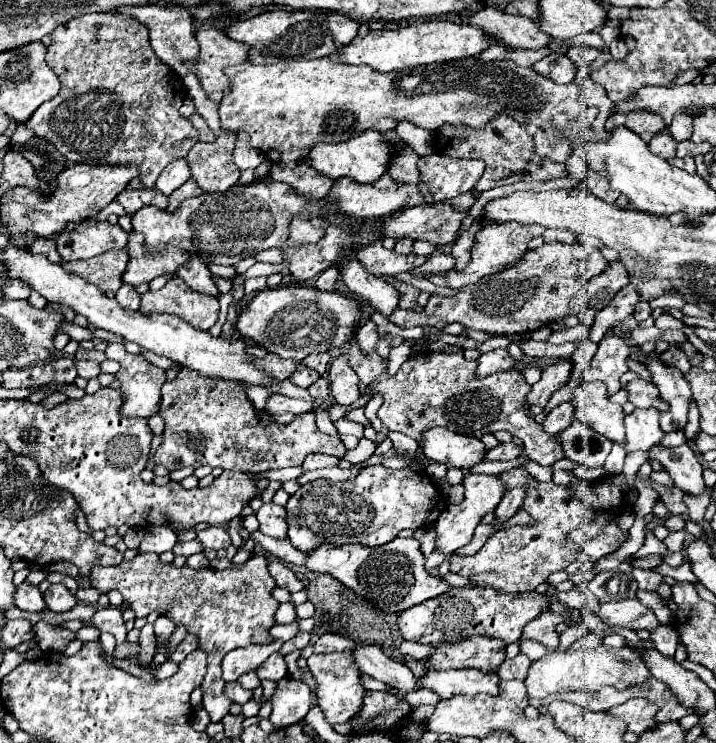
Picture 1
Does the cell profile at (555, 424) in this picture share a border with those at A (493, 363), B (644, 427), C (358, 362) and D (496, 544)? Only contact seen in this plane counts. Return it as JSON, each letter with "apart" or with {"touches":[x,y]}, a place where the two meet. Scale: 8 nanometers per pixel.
{"A":"apart","B":"apart","C":{"touches":[545,431]},"D":"apart"}

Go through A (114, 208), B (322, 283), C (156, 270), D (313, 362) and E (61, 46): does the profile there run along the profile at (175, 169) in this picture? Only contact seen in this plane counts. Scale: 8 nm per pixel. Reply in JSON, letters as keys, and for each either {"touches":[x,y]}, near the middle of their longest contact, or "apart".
{"A":"apart","B":"apart","C":"apart","D":"apart","E":{"touches":[163,168]}}

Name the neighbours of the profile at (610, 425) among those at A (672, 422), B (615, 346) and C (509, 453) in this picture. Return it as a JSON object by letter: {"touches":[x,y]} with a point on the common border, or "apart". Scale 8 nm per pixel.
{"A":"apart","B":{"touches":[600,381]},"C":"apart"}

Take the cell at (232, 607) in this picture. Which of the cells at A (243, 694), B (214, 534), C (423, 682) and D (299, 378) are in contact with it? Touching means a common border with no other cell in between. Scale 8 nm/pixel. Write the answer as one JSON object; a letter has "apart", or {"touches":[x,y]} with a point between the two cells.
{"A":{"touches":[225,693]},"B":"apart","C":"apart","D":"apart"}

